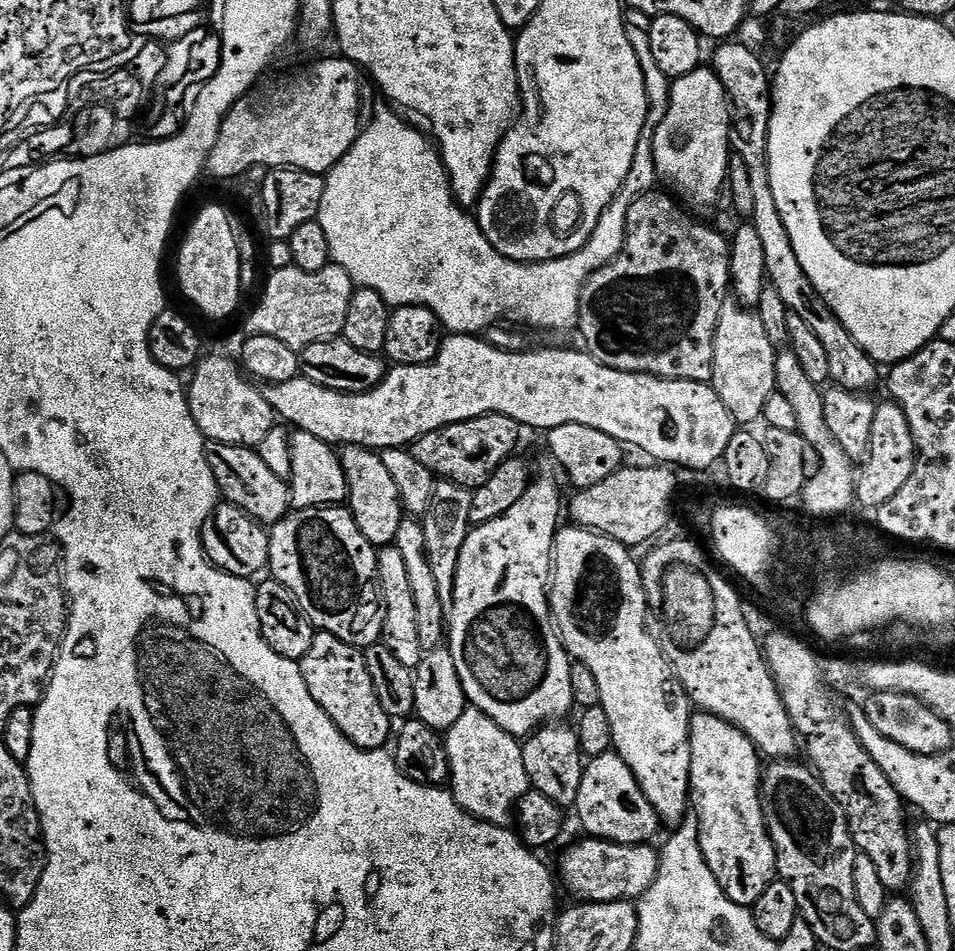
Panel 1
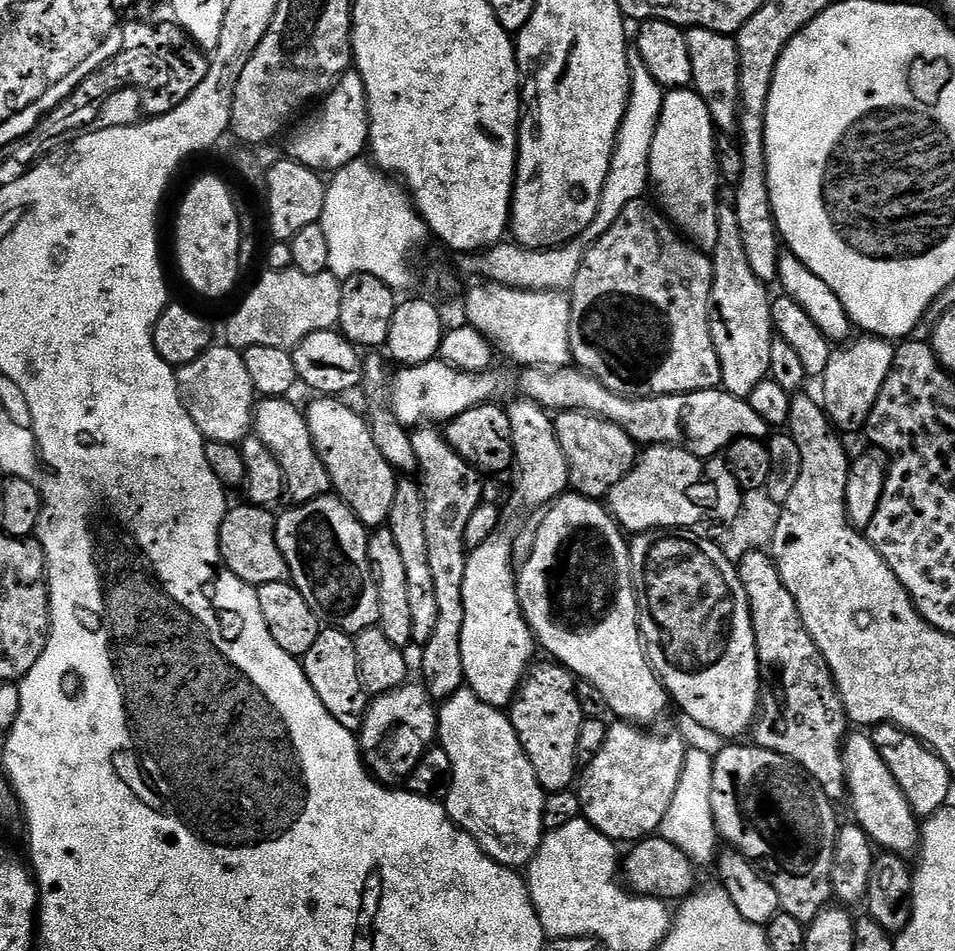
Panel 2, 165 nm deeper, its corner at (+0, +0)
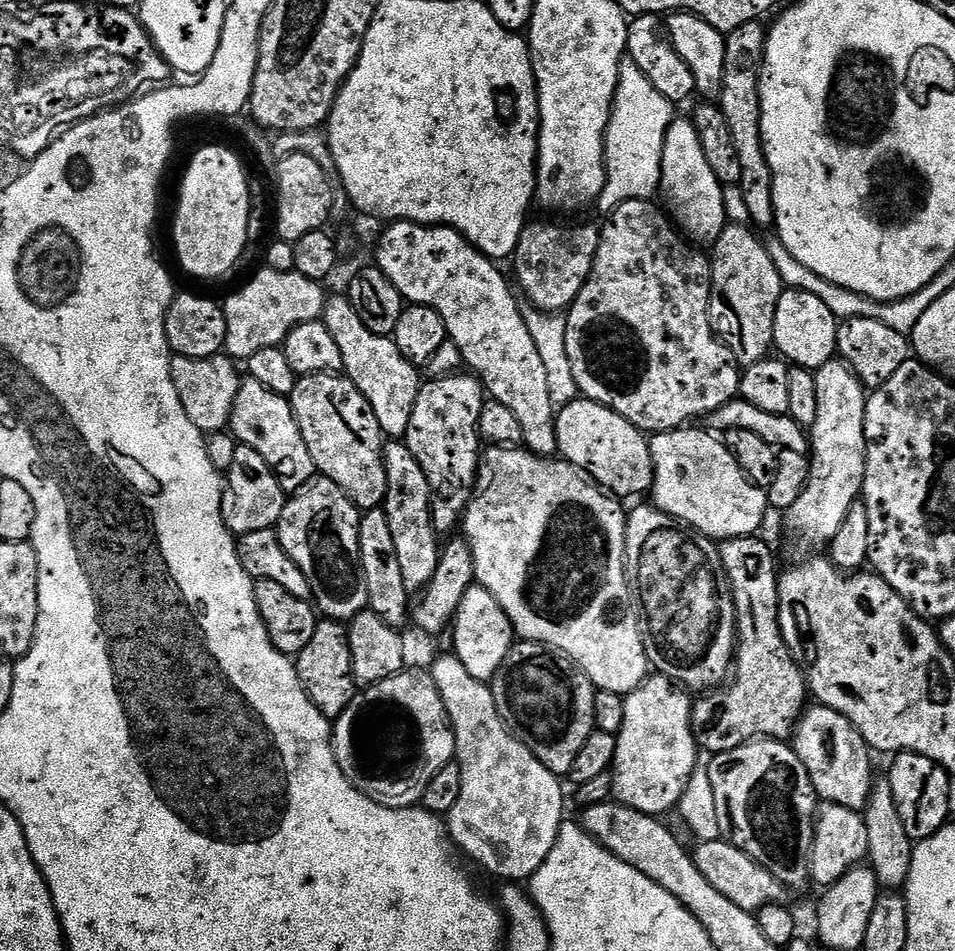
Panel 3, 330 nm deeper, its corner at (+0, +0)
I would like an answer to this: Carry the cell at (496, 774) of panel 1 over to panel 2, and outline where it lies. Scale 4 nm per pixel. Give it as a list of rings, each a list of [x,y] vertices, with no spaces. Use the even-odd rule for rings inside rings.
[[[465,686],[452,695],[449,700],[443,701],[438,708],[438,744],[446,750],[446,754],[450,754],[450,763],[454,766],[454,782],[450,786],[450,794],[446,801],[448,809],[448,817],[454,821],[457,826],[466,834],[470,834],[478,842],[478,846],[482,846],[482,850],[490,858],[494,858],[494,862],[498,862],[507,868],[515,868],[517,870],[527,869],[528,864],[534,858],[534,854],[538,850],[538,846],[544,841],[546,829],[544,827],[544,787],[538,782],[538,778],[534,774],[534,766],[530,766],[530,758],[525,754],[522,742],[518,738],[518,734],[514,730],[511,719],[501,709],[490,706],[486,702],[482,702],[471,688]]]

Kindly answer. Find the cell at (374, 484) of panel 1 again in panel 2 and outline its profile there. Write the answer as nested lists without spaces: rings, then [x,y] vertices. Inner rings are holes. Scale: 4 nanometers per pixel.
[[[316,398],[306,408],[308,425],[316,452],[322,458],[332,479],[335,495],[347,504],[361,524],[369,530],[387,525],[390,506],[394,506],[394,494],[398,473],[382,458],[378,446],[374,446],[372,430],[367,419],[364,420],[352,408],[344,405],[340,398]]]

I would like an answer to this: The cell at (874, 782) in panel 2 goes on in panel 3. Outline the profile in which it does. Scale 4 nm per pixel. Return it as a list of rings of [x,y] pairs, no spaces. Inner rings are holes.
[[[823,706],[809,707],[797,722],[790,743],[802,766],[806,766],[806,774],[810,774],[810,782],[821,801],[857,810],[867,808],[874,783],[873,753],[845,716]]]

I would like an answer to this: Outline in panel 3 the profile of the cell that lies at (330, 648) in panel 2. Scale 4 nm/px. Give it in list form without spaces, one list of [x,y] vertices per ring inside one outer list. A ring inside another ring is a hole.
[[[321,619],[314,630],[314,638],[310,638],[306,650],[295,657],[294,663],[298,678],[316,709],[329,718],[342,715],[358,691],[357,682],[352,677],[347,627],[338,620]]]

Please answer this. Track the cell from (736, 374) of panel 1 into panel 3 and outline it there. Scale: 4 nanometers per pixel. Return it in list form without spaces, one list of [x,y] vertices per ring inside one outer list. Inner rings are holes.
[[[729,224],[724,228],[716,244],[711,245],[712,261],[712,297],[708,303],[708,317],[716,335],[724,341],[724,345],[734,354],[734,358],[742,366],[747,366],[765,359],[773,347],[774,310],[782,291],[780,275],[770,258],[765,241],[755,236],[757,233],[747,225]]]

